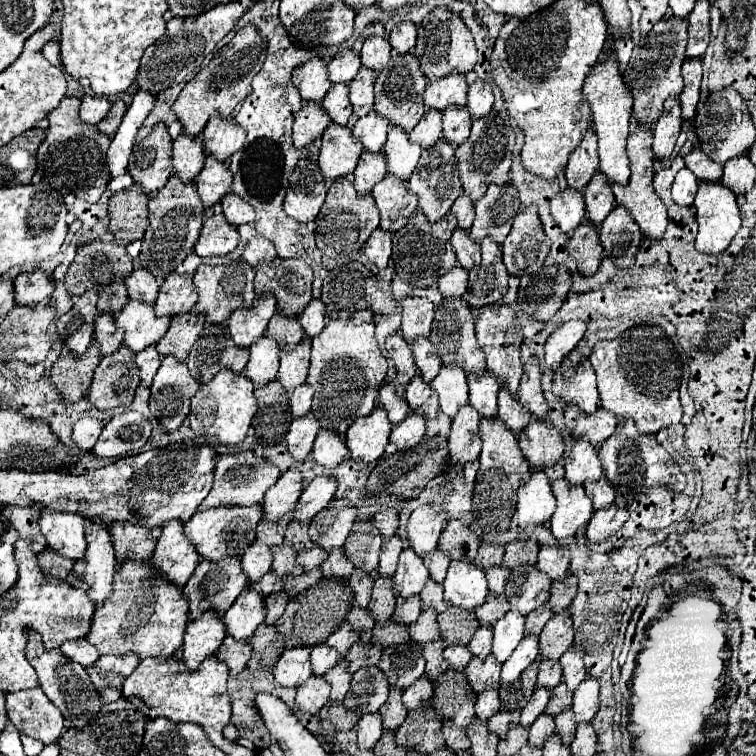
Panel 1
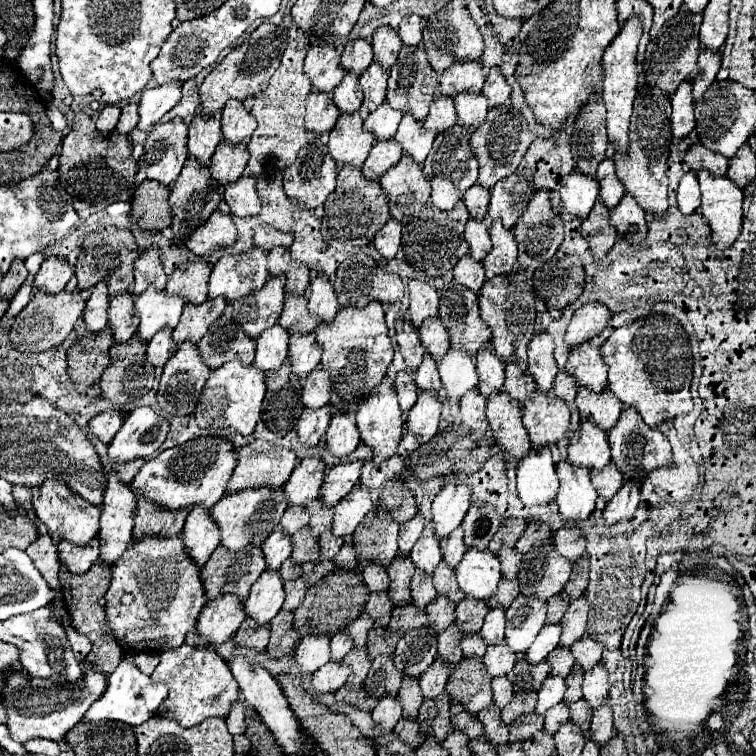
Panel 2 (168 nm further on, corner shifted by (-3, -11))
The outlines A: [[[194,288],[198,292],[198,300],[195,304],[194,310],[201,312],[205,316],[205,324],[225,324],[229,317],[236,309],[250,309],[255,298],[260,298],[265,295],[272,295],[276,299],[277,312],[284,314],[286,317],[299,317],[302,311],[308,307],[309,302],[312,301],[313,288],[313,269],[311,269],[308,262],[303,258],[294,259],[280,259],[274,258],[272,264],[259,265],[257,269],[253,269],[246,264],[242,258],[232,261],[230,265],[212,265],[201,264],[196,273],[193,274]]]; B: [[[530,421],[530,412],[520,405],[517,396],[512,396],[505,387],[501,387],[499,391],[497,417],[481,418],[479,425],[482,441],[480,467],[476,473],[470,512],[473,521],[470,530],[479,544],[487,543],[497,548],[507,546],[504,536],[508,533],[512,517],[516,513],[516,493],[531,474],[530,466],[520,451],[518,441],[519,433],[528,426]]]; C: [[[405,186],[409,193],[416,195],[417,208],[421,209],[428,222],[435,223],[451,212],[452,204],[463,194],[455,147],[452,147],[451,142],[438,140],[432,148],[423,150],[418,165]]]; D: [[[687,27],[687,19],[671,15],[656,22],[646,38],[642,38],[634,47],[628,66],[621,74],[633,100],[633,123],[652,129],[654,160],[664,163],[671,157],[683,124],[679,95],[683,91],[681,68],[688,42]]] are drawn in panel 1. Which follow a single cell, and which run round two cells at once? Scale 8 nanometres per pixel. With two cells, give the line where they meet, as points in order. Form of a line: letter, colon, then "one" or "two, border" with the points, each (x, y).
A: two, border (255, 270), (253, 279), (255, 297)
B: two, border (497, 416), (506, 427), (517, 438)
C: one
D: two, border (678, 97), (670, 96), (662, 104), (662, 111), (652, 128)

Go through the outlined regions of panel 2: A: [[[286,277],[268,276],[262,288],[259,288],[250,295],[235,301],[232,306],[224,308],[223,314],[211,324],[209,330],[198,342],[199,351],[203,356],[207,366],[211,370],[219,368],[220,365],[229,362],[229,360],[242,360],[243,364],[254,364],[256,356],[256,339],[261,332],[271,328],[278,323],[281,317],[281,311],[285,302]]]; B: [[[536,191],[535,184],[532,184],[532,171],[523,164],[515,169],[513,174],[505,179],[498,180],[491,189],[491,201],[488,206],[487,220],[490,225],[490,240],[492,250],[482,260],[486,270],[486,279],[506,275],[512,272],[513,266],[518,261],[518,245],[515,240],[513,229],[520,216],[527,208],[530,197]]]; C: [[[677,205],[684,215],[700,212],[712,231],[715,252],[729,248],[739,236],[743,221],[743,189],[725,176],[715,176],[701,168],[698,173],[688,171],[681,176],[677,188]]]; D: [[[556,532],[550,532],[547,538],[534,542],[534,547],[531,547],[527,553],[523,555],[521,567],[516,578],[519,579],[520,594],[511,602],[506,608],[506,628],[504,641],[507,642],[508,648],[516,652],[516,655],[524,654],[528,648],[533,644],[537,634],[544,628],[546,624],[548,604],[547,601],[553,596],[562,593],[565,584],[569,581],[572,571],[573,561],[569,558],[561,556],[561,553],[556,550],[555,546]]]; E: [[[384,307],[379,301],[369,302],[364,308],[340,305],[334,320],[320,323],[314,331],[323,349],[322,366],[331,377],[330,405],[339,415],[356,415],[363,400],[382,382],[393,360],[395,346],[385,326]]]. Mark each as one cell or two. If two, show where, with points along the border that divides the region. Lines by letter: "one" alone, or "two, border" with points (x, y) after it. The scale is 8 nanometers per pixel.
A: two, border (231, 306), (231, 314), (234, 320), (248, 335), (255, 339)
B: two, border (489, 223), (499, 218), (505, 227), (512, 229)
C: two, border (697, 173), (696, 177), (701, 194), (699, 211)
D: two, border (520, 593), (536, 595), (546, 601)
E: one

